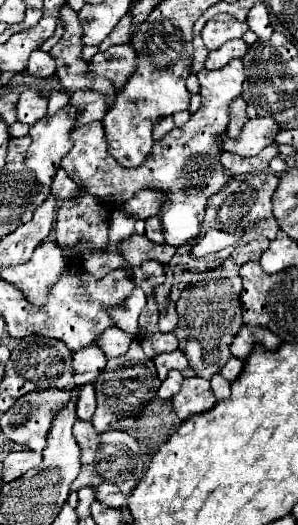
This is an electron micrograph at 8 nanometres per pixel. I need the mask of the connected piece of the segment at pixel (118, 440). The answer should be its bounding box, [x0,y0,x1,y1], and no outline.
[71,418,143,508]

